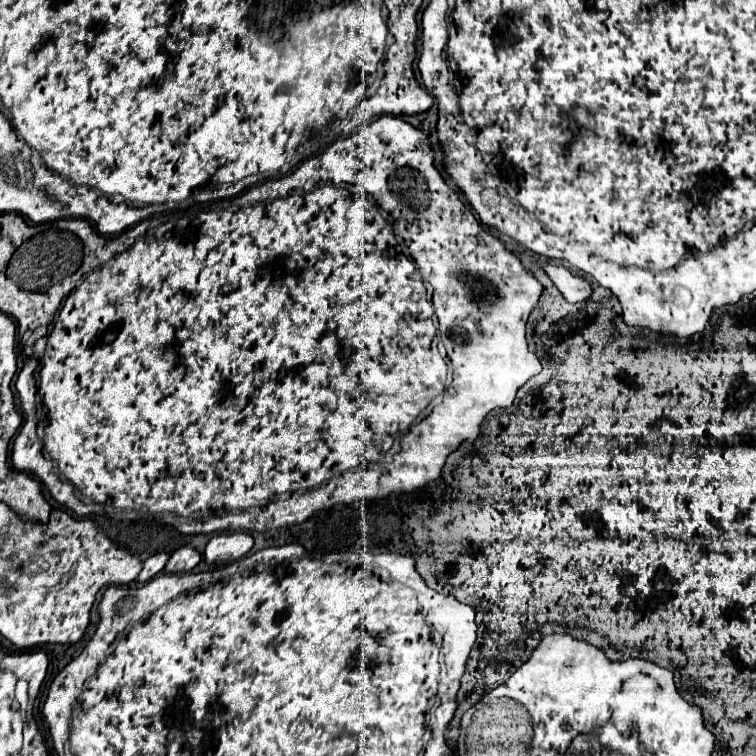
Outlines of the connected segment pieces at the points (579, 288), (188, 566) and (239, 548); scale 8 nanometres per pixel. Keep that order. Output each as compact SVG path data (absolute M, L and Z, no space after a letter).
M540 263L540 269L552 279L552 283L556 285L556 289L564 295L564 299L568 303L580 303L580 301L584 301L584 299L590 297L592 289L590 289L590 283L586 279L572 275L568 269L564 269L560 265Z
M180 547L172 553L168 565L164 567L164 573L188 573L202 561L202 553L198 553L194 547Z
M222 533L208 541L206 545L206 563L224 565L242 559L250 553L254 545L254 537L250 533Z

